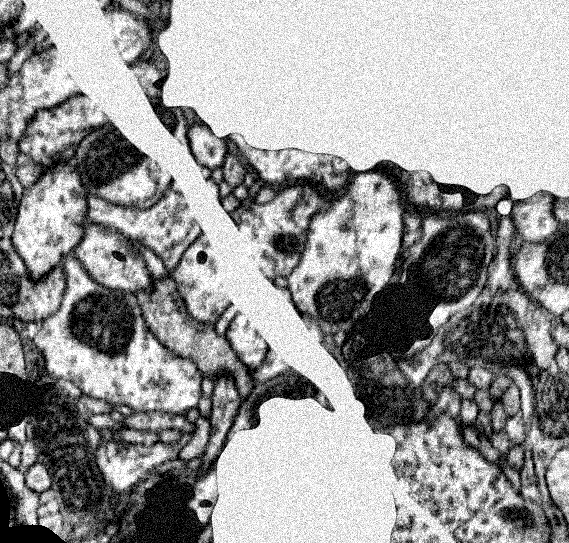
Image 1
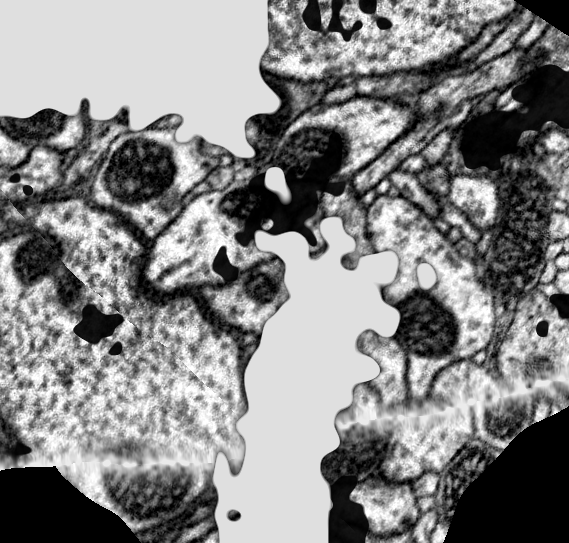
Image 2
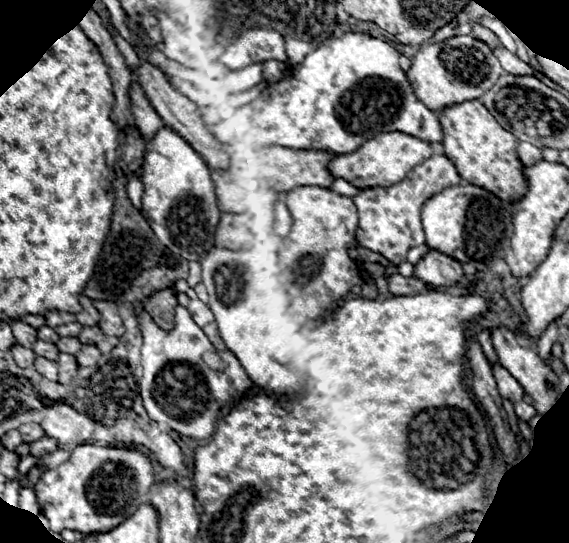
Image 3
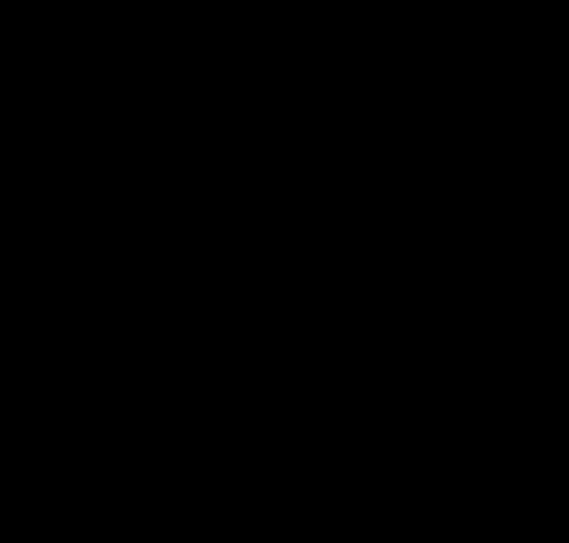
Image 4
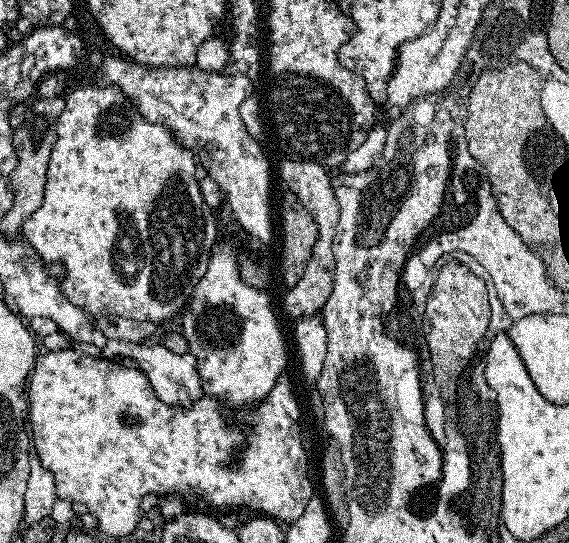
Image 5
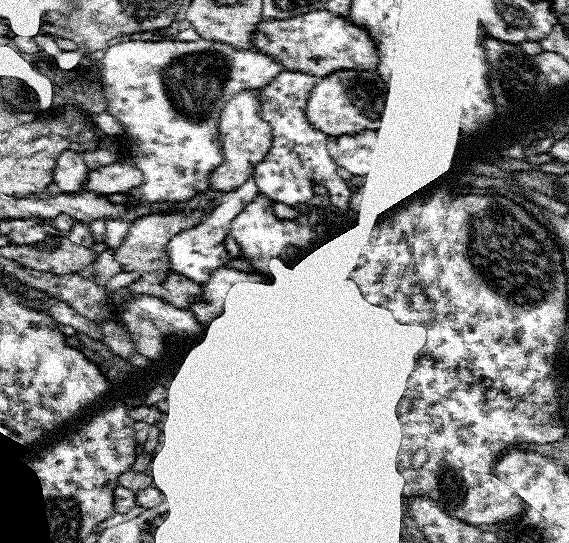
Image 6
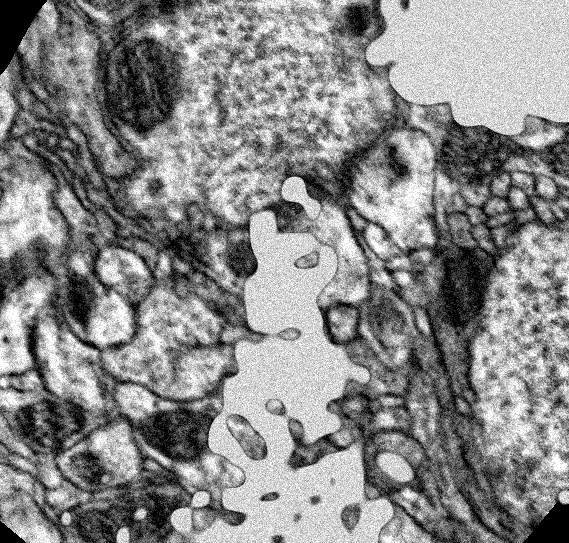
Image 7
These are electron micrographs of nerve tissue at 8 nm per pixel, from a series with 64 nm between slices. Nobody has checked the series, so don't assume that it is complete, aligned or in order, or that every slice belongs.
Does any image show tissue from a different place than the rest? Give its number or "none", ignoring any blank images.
5

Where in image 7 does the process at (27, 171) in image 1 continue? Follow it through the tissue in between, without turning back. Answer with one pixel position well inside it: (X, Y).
(31, 380)

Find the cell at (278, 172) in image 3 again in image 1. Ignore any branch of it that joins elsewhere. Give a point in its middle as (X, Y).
(163, 308)

